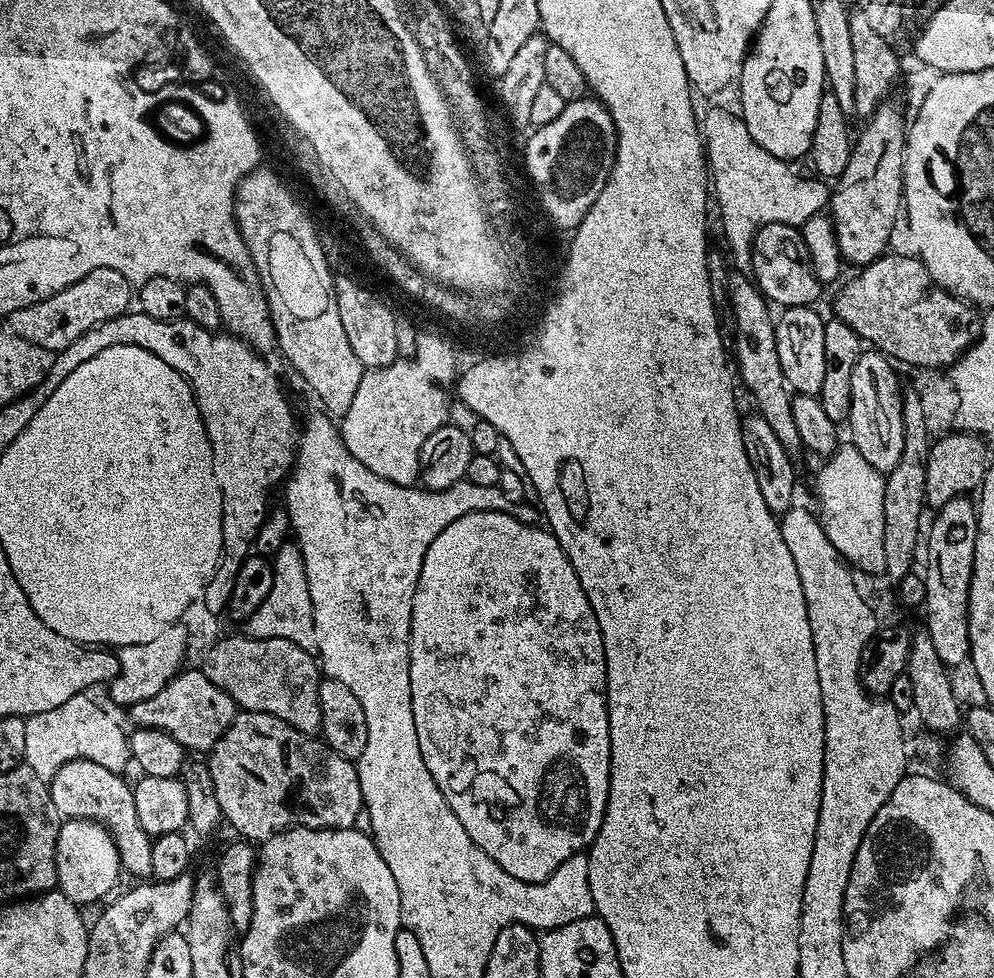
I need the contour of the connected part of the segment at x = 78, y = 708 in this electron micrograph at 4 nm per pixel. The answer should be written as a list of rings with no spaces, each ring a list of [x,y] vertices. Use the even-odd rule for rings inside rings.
[[[88,694],[75,696],[66,702],[62,702],[62,706],[54,706],[54,710],[46,710],[42,714],[34,714],[33,716],[27,717],[27,719],[25,719],[24,725],[26,726],[26,750],[24,751],[24,764],[31,768],[37,776],[41,778],[51,778],[52,775],[54,775],[54,773],[56,773],[56,771],[58,771],[58,769],[60,769],[60,767],[62,767],[62,765],[64,765],[66,762],[74,762],[75,760],[89,760],[90,762],[98,762],[98,766],[106,766],[106,770],[118,773],[123,773],[125,771],[124,767],[129,767],[130,757],[128,754],[128,736],[126,735],[126,732],[123,732],[123,730],[120,729],[119,722],[116,721],[106,709],[99,708],[99,706],[96,705],[90,697],[91,695]]]

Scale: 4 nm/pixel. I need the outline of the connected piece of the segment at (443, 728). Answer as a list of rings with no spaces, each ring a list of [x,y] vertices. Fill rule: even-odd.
[[[471,512],[465,516],[457,516],[454,522],[430,542],[430,546],[424,555],[420,577],[414,590],[412,599],[412,629],[410,630],[410,654],[408,655],[408,669],[410,670],[410,698],[414,710],[414,730],[418,734],[418,746],[422,750],[422,762],[426,762],[426,770],[434,778],[438,786],[440,796],[446,798],[449,812],[456,815],[456,820],[462,822],[462,830],[465,836],[472,839],[472,844],[478,846],[481,852],[488,855],[488,859],[498,862],[506,874],[518,878],[527,884],[547,880],[554,870],[562,862],[566,862],[572,856],[581,855],[591,845],[592,839],[598,834],[598,830],[604,821],[604,811],[608,805],[608,788],[612,785],[612,771],[610,770],[610,722],[608,721],[608,675],[606,674],[606,654],[602,642],[602,630],[598,626],[598,618],[594,618],[594,610],[578,582],[578,574],[570,562],[570,558],[562,550],[556,535],[547,527],[535,528],[535,523],[518,522],[508,512]]]

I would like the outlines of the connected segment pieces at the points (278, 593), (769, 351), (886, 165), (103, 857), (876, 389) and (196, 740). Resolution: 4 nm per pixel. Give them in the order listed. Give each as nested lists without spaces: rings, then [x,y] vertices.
[[[294,542],[282,545],[272,556],[272,582],[270,593],[262,606],[248,616],[244,624],[247,635],[256,638],[286,638],[310,653],[317,653],[314,634],[313,606],[310,602],[309,583],[306,582],[305,564],[300,548]]]
[[[740,272],[733,276],[731,273],[726,280],[728,300],[732,303],[730,348],[734,353],[734,368],[738,373],[739,383],[741,380],[745,390],[756,399],[755,411],[766,418],[766,423],[772,427],[774,434],[778,434],[778,442],[782,442],[784,449],[789,454],[796,454],[796,451],[801,451],[802,445],[798,438],[798,426],[794,426],[793,393],[784,382],[782,366],[778,362],[774,316],[773,313],[768,313],[769,301],[761,296],[759,289],[754,287],[753,281],[745,273],[744,276]]]
[[[893,102],[879,104],[867,117],[860,137],[855,137],[850,162],[830,192],[830,217],[836,232],[838,250],[845,261],[855,266],[871,264],[885,255],[896,215],[902,212],[904,194],[904,142],[906,116]]]
[[[64,820],[61,825],[56,834],[56,883],[59,892],[74,901],[77,906],[92,904],[100,899],[103,901],[103,896],[115,886],[116,879],[122,876],[120,855],[111,834],[104,825],[96,823],[95,820]]]
[[[875,350],[861,351],[854,362],[854,370],[850,374],[850,406],[851,423],[860,428],[873,428],[876,432],[884,432],[884,436],[851,437],[851,444],[856,447],[858,454],[866,458],[874,470],[887,474],[898,466],[898,458],[902,456],[904,445],[904,423],[902,422],[902,387],[900,380],[892,370],[893,361],[882,352]]]
[[[181,670],[153,698],[129,705],[126,712],[133,727],[162,730],[174,737],[189,753],[208,754],[236,719],[238,704],[225,689],[216,685],[213,677],[205,676],[203,671]]]

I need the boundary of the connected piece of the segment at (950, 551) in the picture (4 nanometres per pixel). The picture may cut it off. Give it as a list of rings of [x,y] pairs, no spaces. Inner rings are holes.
[[[958,495],[950,498],[941,508],[935,509],[932,525],[927,525],[926,539],[922,544],[922,560],[924,556],[924,568],[922,575],[926,582],[926,598],[922,615],[926,634],[930,642],[934,642],[934,650],[938,652],[938,658],[945,666],[960,664],[969,659],[968,654],[968,590],[972,577],[972,559],[974,558],[974,542],[976,541],[976,510],[977,505],[968,501],[967,495]]]

